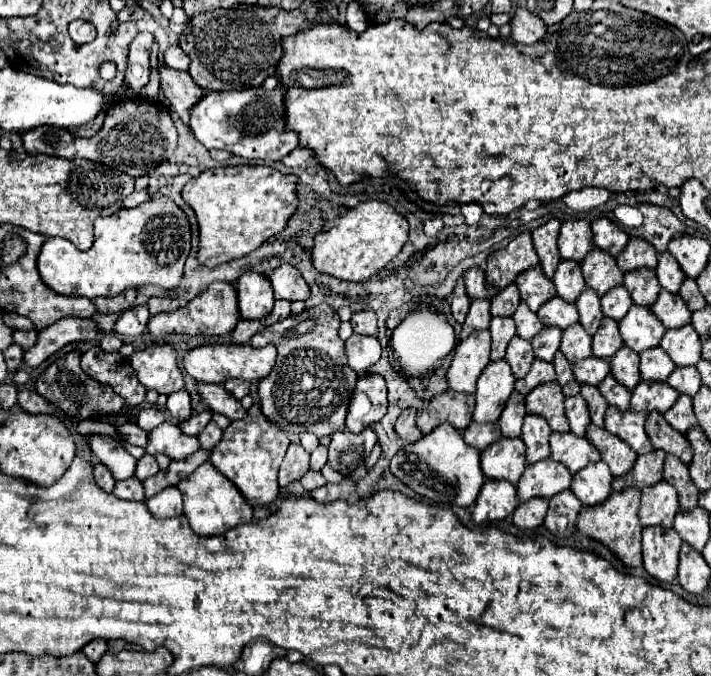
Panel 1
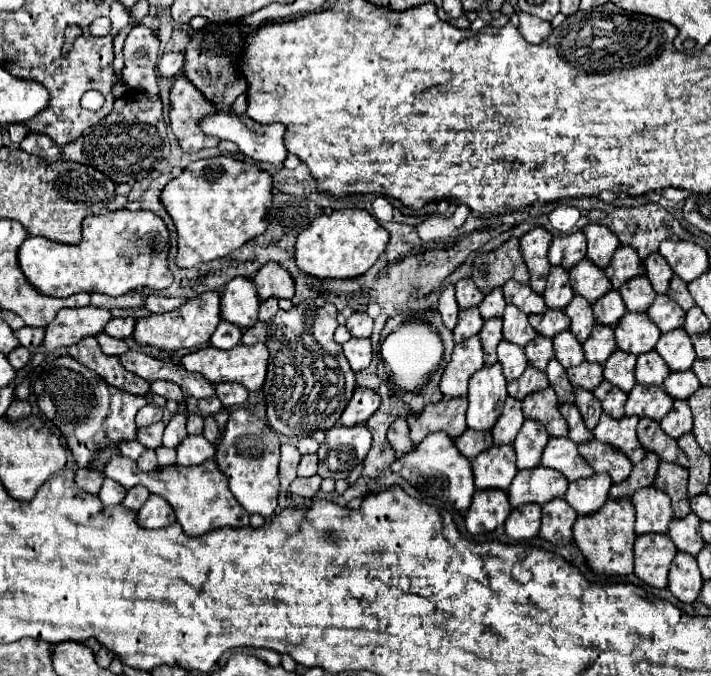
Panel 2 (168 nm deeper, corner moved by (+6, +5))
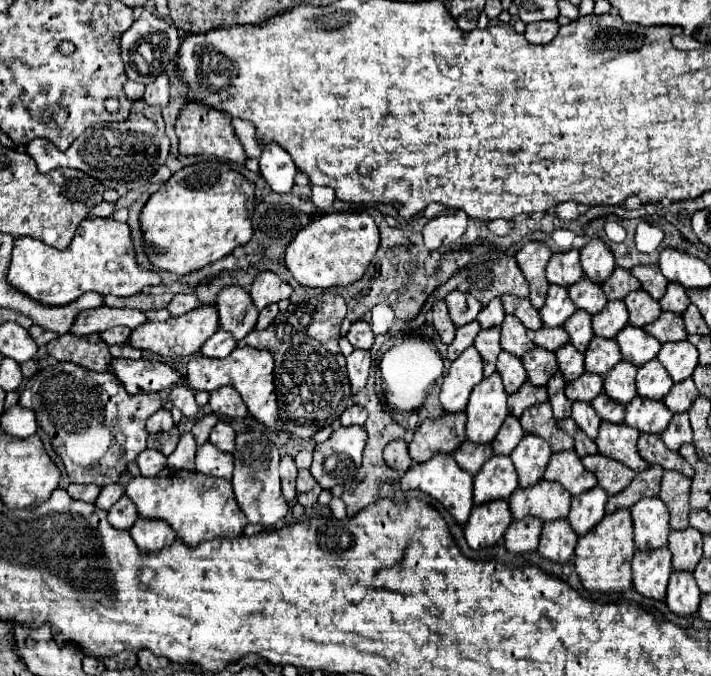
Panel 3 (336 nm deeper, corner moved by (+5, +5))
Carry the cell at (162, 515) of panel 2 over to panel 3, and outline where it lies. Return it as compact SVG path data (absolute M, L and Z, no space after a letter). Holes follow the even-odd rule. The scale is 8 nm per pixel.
M136 519L130 535L144 553L156 553L176 539L174 529L158 519Z

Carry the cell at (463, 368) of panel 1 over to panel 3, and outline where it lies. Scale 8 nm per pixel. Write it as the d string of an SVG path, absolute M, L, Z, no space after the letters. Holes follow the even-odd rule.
M468 347L452 361L440 391L440 403L444 411L456 413L464 411L468 405L468 395L476 383L482 379L482 357L478 355L476 347Z

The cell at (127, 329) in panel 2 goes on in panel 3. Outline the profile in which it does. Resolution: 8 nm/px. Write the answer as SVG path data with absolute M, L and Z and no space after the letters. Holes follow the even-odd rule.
M112 327L110 331L104 331L100 337L102 337L108 345L122 345L122 343L128 341L130 331L132 331L132 329L128 329L128 327Z

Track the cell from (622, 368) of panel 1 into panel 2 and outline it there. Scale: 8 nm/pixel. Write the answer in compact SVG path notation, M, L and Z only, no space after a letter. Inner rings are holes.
M615 351L615 355L609 357L609 363L605 363L605 381L619 387L623 393L629 393L635 385L635 355L629 355L625 351Z

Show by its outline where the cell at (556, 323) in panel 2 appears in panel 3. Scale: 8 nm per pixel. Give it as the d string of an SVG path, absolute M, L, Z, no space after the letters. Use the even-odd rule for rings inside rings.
M540 327L538 331L528 331L528 337L548 351L556 351L568 341L564 327Z

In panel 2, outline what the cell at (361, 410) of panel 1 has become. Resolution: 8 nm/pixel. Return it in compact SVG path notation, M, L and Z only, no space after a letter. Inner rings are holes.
M357 387L357 391L353 393L353 399L349 401L349 407L345 407L339 423L345 425L345 427L353 427L353 425L365 423L377 411L377 407L379 407L377 395Z

